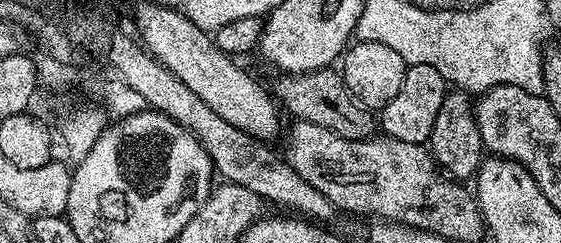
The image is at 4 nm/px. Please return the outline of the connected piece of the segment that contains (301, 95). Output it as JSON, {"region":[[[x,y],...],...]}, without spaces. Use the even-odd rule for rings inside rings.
{"region":[[[334,67],[322,68],[316,72],[283,74],[278,78],[280,80],[273,87],[273,92],[285,112],[287,107],[291,118],[313,122],[313,126],[325,126],[325,130],[350,140],[369,140],[376,135],[376,113],[364,108],[351,97],[342,75]]]}

